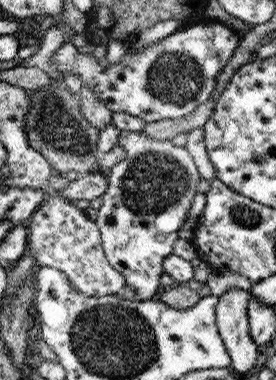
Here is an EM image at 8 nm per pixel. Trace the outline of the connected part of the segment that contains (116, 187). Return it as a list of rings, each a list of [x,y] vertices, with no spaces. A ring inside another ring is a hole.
[[[120,131],[119,146],[123,146],[123,161],[117,163],[112,169],[107,171],[107,191],[103,193],[103,204],[97,211],[97,218],[94,223],[98,224],[99,231],[102,234],[102,247],[105,249],[106,258],[110,263],[122,272],[126,279],[126,284],[135,289],[135,298],[139,301],[147,301],[153,299],[157,289],[159,289],[159,277],[163,273],[163,260],[169,255],[175,255],[175,243],[179,241],[179,231],[183,231],[183,227],[187,227],[187,220],[192,219],[193,211],[195,211],[195,203],[197,199],[197,184],[199,179],[203,177],[203,171],[199,171],[199,159],[195,159],[195,155],[191,155],[187,147],[179,146],[179,143],[173,143],[172,139],[149,139],[143,131]]]

